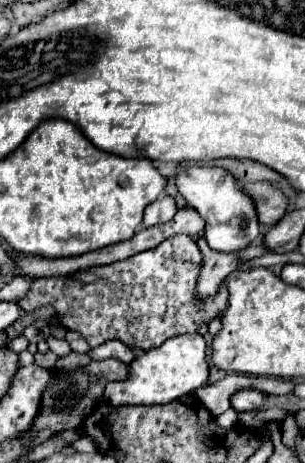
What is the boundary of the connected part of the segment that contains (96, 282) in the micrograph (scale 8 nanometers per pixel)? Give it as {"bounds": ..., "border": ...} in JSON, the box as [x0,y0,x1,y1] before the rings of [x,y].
{"bounds":[19,235,227,351],"border":[[[187,235],[165,239],[159,247],[141,251],[125,261],[91,267],[65,277],[33,279],[29,293],[19,301],[23,311],[53,305],[61,323],[77,331],[89,347],[109,339],[121,339],[129,347],[149,351],[169,337],[195,333],[201,323],[219,317],[227,307],[227,283],[223,281],[215,295],[197,299],[197,279],[203,269],[203,255],[197,243]]]}

